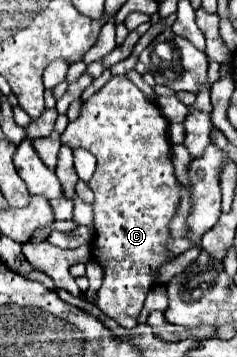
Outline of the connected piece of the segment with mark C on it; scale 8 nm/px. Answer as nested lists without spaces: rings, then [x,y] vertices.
[[[112,76],[110,82],[108,82],[98,94],[94,94],[88,102],[84,102],[80,116],[78,116],[76,120],[72,120],[72,122],[68,124],[68,128],[64,130],[64,134],[62,134],[62,144],[70,146],[72,150],[84,148],[84,150],[88,150],[90,154],[94,154],[94,156],[96,156],[96,162],[98,162],[98,164],[96,164],[96,172],[94,172],[92,180],[88,182],[88,186],[92,188],[92,192],[94,192],[94,196],[96,196],[96,198],[94,198],[94,204],[92,204],[92,208],[94,208],[94,230],[96,230],[96,238],[94,238],[94,242],[92,242],[92,256],[94,256],[94,260],[104,268],[104,282],[102,282],[102,286],[100,286],[100,290],[96,292],[96,296],[94,296],[92,302],[94,302],[106,316],[114,318],[120,326],[124,326],[124,328],[134,328],[134,326],[138,324],[138,316],[140,316],[140,310],[142,310],[142,304],[144,304],[146,294],[150,292],[150,288],[154,288],[154,286],[158,284],[158,270],[174,258],[174,256],[170,254],[170,250],[166,248],[168,242],[172,240],[168,226],[170,226],[170,220],[174,218],[174,214],[176,214],[178,208],[180,208],[180,190],[182,190],[182,186],[180,186],[180,182],[178,182],[176,176],[174,176],[172,142],[170,142],[170,138],[168,138],[168,120],[162,116],[162,112],[158,110],[158,106],[156,106],[154,102],[150,102],[126,76]]]

